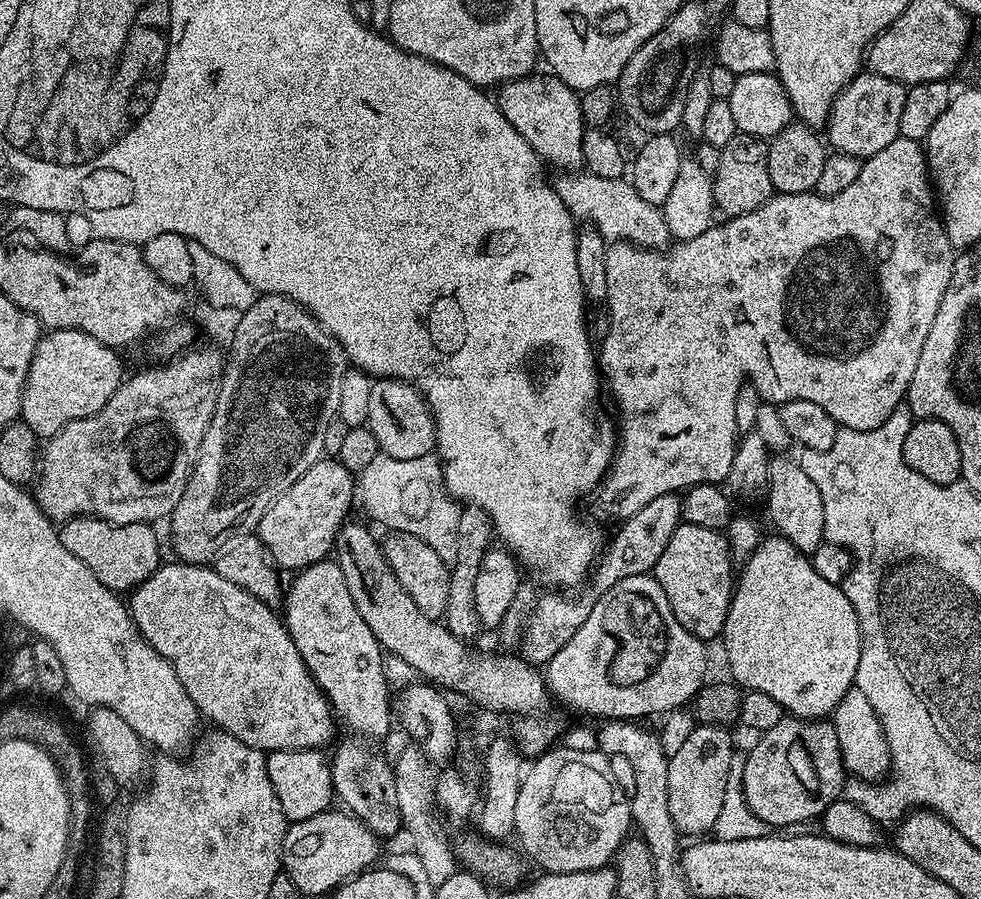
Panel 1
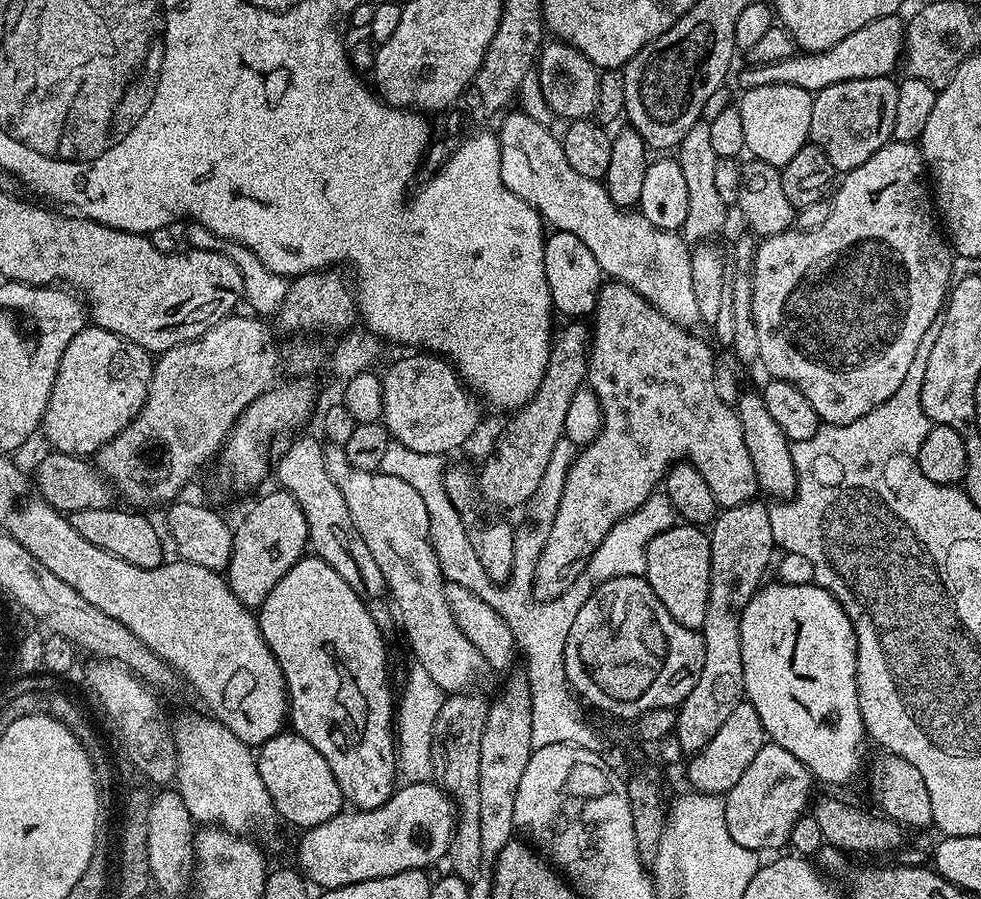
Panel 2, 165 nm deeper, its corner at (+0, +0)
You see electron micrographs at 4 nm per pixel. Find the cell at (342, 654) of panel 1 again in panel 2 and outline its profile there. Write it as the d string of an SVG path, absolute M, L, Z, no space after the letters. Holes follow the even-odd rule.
M305 554L280 579L278 586L274 586L274 590L270 590L270 594L263 600L258 609L262 638L266 642L266 646L270 646L270 650L284 675L284 684L288 688L288 720L291 731L302 738L306 738L306 742L310 742L310 746L314 746L314 750L318 750L318 754L322 754L322 758L326 758L330 770L334 770L338 790L342 790L345 801L356 810L381 808L398 787L397 737L394 735L394 694L392 698L392 688L388 685L388 652L384 649L384 636L380 633L375 618L368 613L368 608L364 602L366 602L365 597L357 591L353 581L351 579L348 581L334 565L327 564L326 561L319 560L318 557L311 556L311 554Z

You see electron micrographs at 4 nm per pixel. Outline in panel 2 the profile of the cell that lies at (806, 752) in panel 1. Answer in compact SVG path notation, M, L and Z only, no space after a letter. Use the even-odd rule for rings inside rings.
M764 743L762 750L754 754L754 762L746 766L746 774L742 774L742 778L738 778L738 782L734 782L732 789L724 796L726 826L730 830L730 838L734 838L738 846L746 846L753 850L780 848L783 844L787 845L792 838L794 822L798 822L798 818L805 815L809 807L808 795L812 792L812 784L814 785L812 773L806 765L798 762L798 758L794 758L794 754L782 750L782 746L777 744Z

